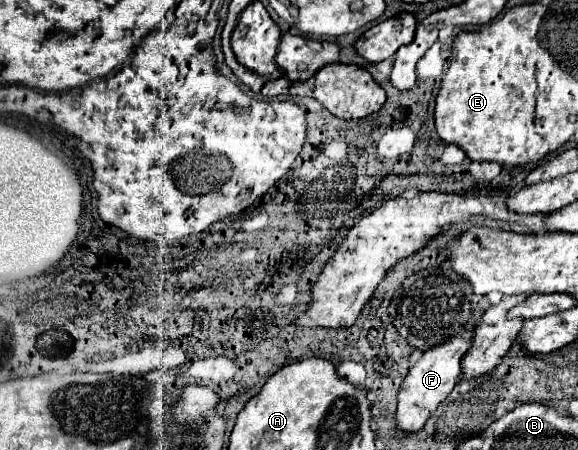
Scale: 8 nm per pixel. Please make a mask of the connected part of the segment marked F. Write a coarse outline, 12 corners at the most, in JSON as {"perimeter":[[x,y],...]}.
{"perimeter":[[471,341],[425,351],[397,395],[397,431],[419,433],[459,381]]}

